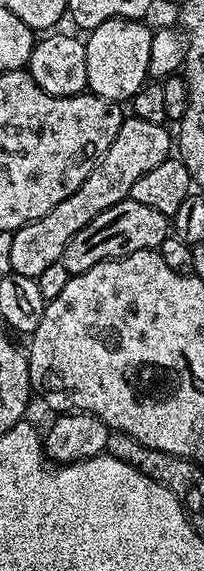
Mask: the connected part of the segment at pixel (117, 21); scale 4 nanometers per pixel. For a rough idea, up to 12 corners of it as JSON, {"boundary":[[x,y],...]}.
{"boundary":[[113,17],[84,38],[88,92],[128,102],[146,84],[153,29]]}

